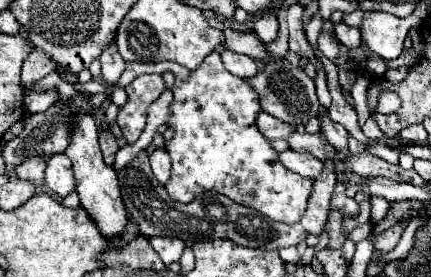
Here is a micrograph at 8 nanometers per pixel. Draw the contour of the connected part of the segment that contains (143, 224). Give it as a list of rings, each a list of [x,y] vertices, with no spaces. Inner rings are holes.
[[[142,150],[128,166],[124,166],[118,172],[118,180],[120,180],[122,198],[128,208],[128,214],[134,218],[140,234],[144,234],[146,238],[176,236],[188,244],[194,244],[200,240],[208,242],[208,240],[228,238],[246,248],[282,250],[286,246],[298,246],[308,234],[302,228],[302,224],[288,226],[282,222],[274,222],[268,216],[252,210],[252,208],[240,206],[240,204],[232,202],[230,198],[226,198],[224,194],[216,194],[216,192],[208,192],[208,200],[204,200],[204,196],[198,196],[190,204],[174,202],[172,198],[168,198],[162,184],[156,182],[156,188],[154,188],[154,174],[152,174],[146,150]]]

